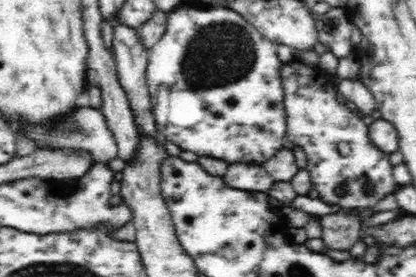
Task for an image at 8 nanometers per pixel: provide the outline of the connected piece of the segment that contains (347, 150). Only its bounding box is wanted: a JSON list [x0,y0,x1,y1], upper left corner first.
[281,54,396,209]

